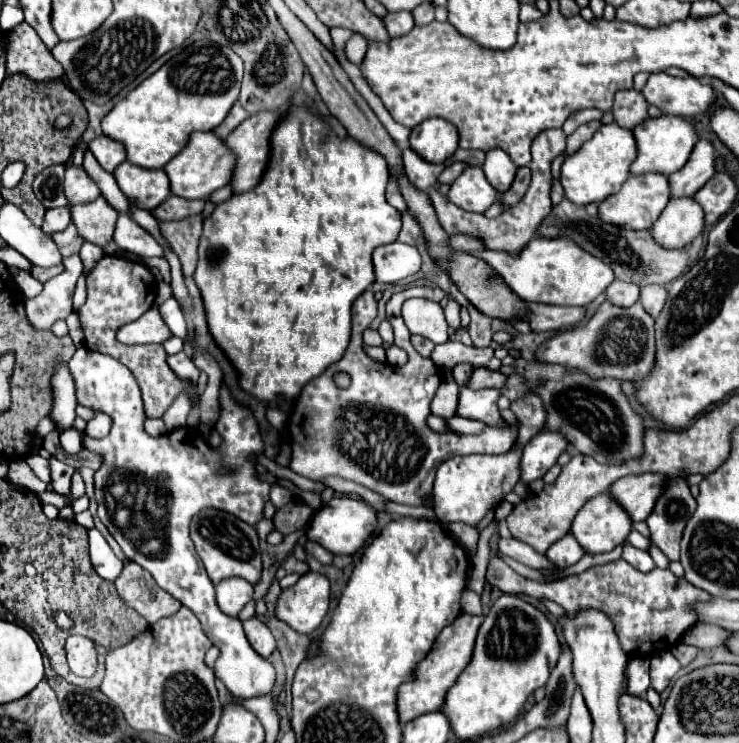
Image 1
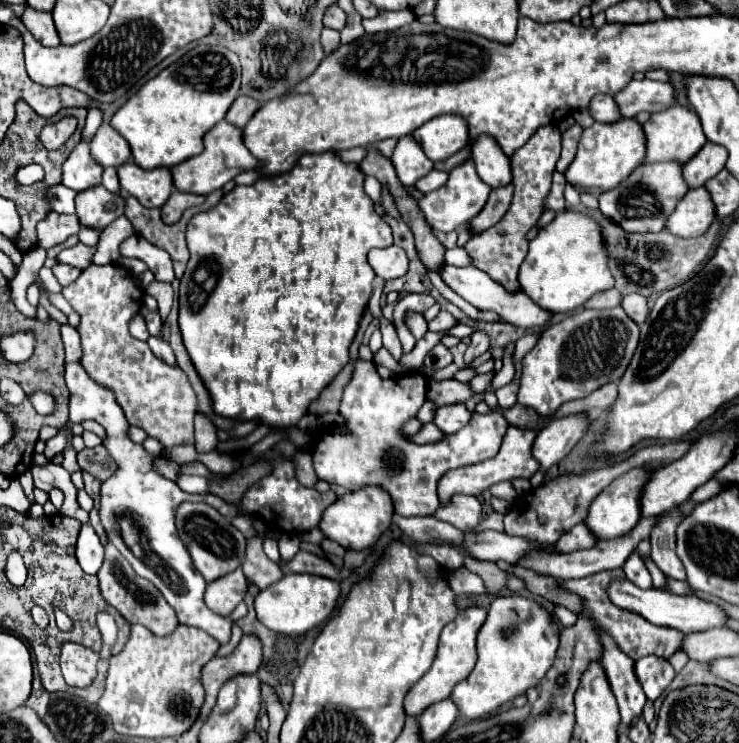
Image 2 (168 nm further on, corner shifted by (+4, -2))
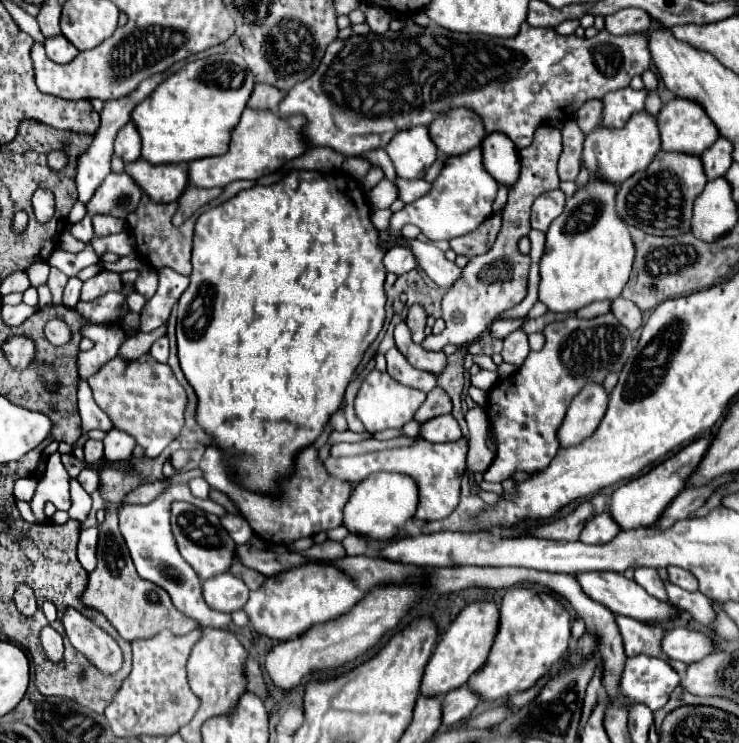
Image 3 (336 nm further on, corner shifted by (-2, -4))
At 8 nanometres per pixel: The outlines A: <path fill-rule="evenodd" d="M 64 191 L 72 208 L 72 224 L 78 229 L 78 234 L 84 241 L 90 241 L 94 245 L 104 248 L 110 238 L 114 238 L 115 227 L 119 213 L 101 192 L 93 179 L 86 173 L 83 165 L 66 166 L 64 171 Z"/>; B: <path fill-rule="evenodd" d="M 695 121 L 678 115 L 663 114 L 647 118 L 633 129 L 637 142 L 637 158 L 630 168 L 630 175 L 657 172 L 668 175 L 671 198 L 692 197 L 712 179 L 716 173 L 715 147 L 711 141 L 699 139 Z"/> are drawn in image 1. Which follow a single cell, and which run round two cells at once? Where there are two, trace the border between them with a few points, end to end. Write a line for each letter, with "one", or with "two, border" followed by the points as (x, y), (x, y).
A: two, border (100, 196), (88, 202), (74, 204), (71, 207)
B: two, border (700, 139), (692, 148), (686, 161), (676, 171), (668, 175)

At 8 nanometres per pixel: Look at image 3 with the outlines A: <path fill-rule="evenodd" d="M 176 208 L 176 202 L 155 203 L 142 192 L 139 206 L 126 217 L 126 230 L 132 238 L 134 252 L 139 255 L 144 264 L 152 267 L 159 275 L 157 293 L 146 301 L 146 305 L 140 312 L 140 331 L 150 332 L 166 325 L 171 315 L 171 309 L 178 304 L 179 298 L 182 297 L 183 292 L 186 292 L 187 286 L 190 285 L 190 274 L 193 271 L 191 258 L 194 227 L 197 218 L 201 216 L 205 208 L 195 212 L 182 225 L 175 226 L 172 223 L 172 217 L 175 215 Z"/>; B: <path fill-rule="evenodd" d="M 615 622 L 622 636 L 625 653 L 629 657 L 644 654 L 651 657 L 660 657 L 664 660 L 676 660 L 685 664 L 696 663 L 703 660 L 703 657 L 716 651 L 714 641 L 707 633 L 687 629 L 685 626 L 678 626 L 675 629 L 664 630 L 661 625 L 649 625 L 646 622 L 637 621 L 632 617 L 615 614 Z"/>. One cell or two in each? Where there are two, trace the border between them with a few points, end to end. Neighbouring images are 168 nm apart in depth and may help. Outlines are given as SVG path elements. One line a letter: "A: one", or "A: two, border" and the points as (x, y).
A: two, border (159, 272), (163, 267), (168, 267), (189, 277)
B: two, border (666, 631), (662, 635), (660, 648), (668, 659)

